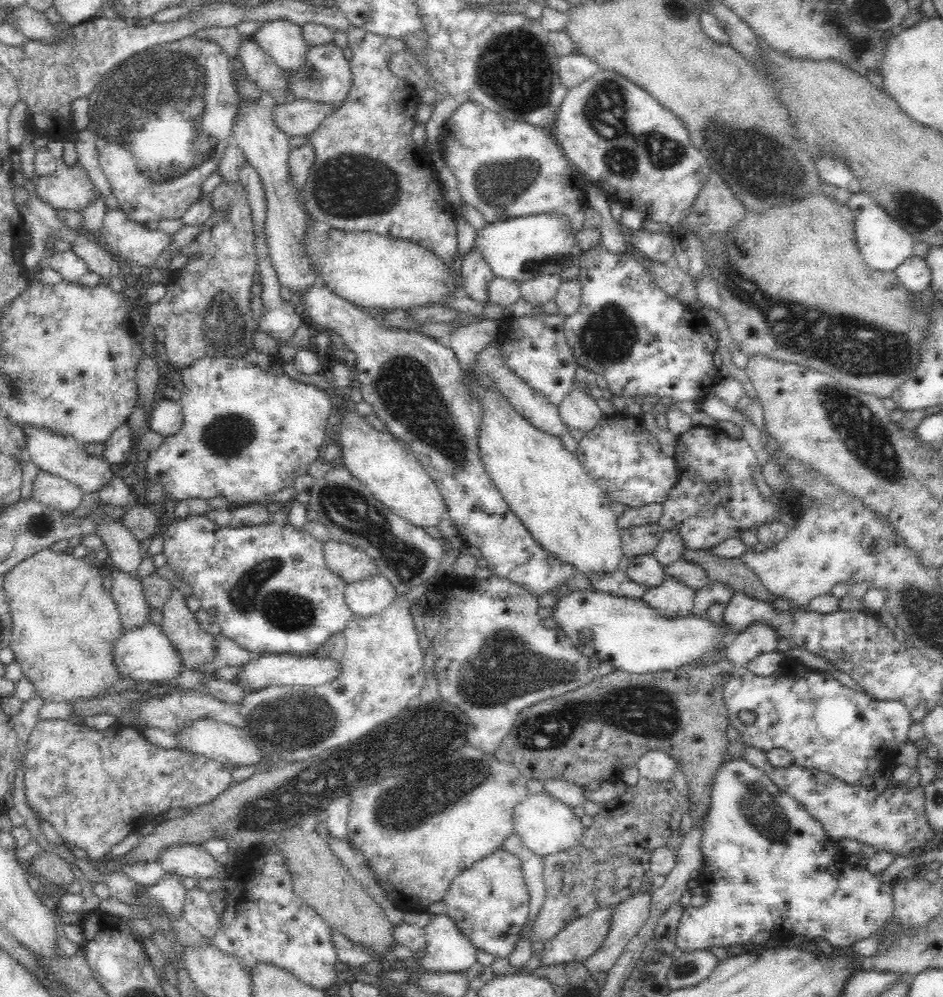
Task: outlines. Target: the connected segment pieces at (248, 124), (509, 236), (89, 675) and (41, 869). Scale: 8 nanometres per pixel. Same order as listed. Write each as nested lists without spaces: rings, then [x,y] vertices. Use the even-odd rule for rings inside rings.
[[[236,52],[236,54],[234,54],[234,56],[230,57],[230,64],[229,65],[230,65],[230,74],[232,74],[232,83],[234,83],[234,89],[236,89],[236,95],[238,95],[238,106],[237,106],[236,114],[234,116],[234,120],[232,120],[232,134],[230,136],[230,141],[229,142],[230,142],[230,144],[234,144],[236,147],[240,148],[241,151],[244,151],[246,162],[250,166],[252,166],[252,168],[256,169],[256,172],[259,174],[260,180],[262,181],[262,184],[264,185],[264,192],[265,192],[265,197],[266,197],[266,200],[267,200],[266,237],[268,237],[268,249],[270,249],[270,259],[272,259],[272,265],[274,265],[274,269],[276,269],[276,273],[278,273],[278,279],[280,281],[280,285],[288,286],[288,288],[290,288],[290,291],[292,291],[292,293],[294,293],[295,295],[300,295],[301,293],[304,293],[307,289],[310,289],[312,286],[319,283],[319,281],[317,281],[317,276],[315,275],[313,266],[311,265],[311,261],[308,259],[308,253],[306,253],[305,223],[307,222],[307,218],[306,218],[306,215],[304,215],[304,207],[302,207],[302,203],[300,203],[300,201],[298,201],[298,197],[296,197],[296,193],[294,193],[294,187],[290,187],[290,183],[288,183],[288,158],[289,158],[289,154],[290,154],[290,151],[291,151],[290,147],[289,147],[289,144],[288,144],[288,140],[290,139],[290,136],[288,134],[286,134],[283,130],[280,130],[280,128],[278,128],[276,126],[276,123],[274,122],[274,119],[273,119],[273,110],[275,108],[274,105],[273,106],[266,106],[263,103],[261,103],[262,102],[261,96],[260,96],[260,98],[243,98],[243,96],[239,96],[239,94],[237,94],[237,80],[242,79],[242,81],[245,81],[246,79],[248,79],[247,70],[245,69],[243,60],[239,57],[239,52]]]
[[[546,212],[488,223],[478,232],[474,246],[484,255],[495,277],[517,280],[519,284],[536,276],[562,277],[563,271],[580,264],[586,252],[576,241],[579,229],[572,229],[572,221],[567,214]]]
[[[49,547],[39,550],[5,573],[3,589],[12,615],[8,646],[14,654],[13,660],[20,665],[22,677],[32,682],[35,696],[43,700],[43,704],[74,704],[82,700],[96,700],[96,697],[110,693],[109,689],[123,678],[114,664],[113,654],[115,644],[125,628],[118,607],[102,582],[103,578],[94,564],[74,558],[71,554],[54,552]]]
[[[39,849],[27,864],[34,866],[34,872],[39,873],[46,882],[56,884],[60,888],[66,888],[74,882],[74,874],[68,871],[68,863],[52,851]]]

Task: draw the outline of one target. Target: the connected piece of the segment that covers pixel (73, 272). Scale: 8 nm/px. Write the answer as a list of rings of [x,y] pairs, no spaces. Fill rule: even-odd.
[[[44,251],[42,262],[62,275],[62,279],[70,284],[80,284],[90,288],[100,284],[101,277],[91,272],[87,265],[77,258],[72,252],[58,252],[58,254],[49,254],[50,251]]]

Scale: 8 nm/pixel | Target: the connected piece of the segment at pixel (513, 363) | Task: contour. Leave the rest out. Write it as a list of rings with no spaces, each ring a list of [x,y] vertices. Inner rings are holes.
[[[546,314],[523,316],[517,319],[501,319],[499,325],[502,334],[499,336],[504,361],[512,373],[545,396],[548,403],[556,408],[573,389],[575,373],[578,365],[572,349],[566,343],[564,322],[566,314]]]

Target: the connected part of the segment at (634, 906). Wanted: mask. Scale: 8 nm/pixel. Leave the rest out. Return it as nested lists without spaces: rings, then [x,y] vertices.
[[[638,891],[615,905],[611,927],[598,950],[582,963],[593,980],[616,964],[628,941],[640,930],[649,916],[651,894]]]

